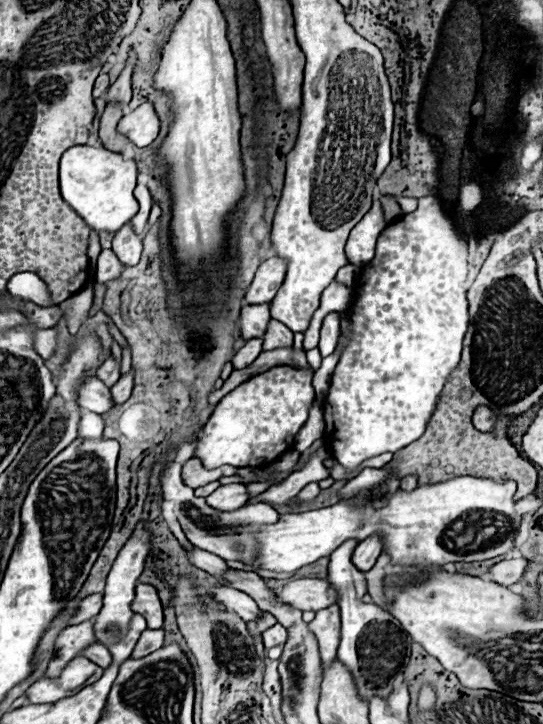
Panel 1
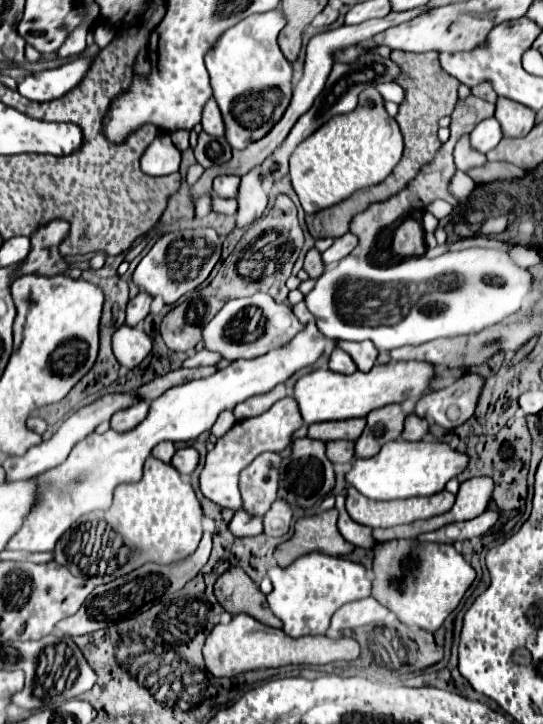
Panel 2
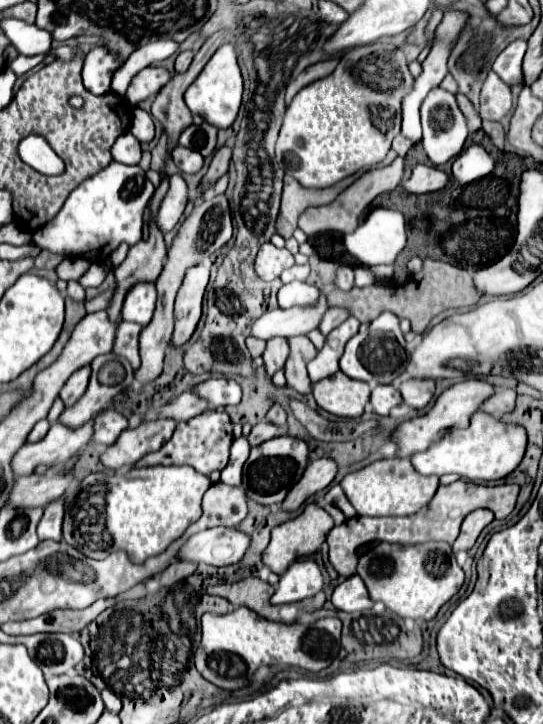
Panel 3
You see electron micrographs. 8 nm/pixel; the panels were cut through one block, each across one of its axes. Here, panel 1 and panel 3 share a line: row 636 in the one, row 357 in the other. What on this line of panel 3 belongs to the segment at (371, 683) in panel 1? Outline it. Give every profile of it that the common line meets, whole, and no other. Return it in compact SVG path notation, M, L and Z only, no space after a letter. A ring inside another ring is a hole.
M378 316L378 320L366 322L360 326L358 334L350 338L346 344L346 350L340 358L340 370L348 374L350 378L368 382L368 384L392 384L398 376L404 374L408 364L408 350L406 350L406 340L400 330L400 320L398 324L394 322L394 316ZM392 318L392 322L388 320Z

